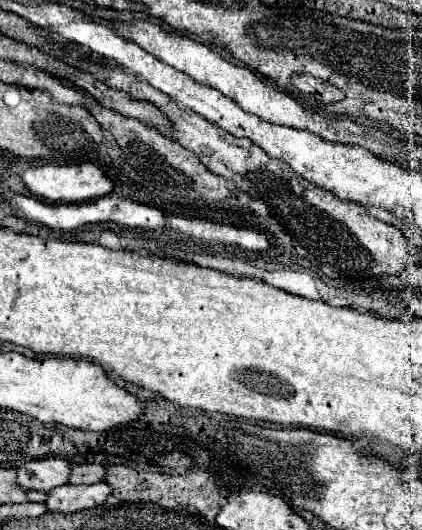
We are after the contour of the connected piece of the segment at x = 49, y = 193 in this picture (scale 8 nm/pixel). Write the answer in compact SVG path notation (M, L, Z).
M44 164L44 166L28 168L26 172L22 172L20 178L32 194L36 194L44 202L52 202L52 204L86 202L86 200L92 200L92 198L102 198L104 194L108 194L112 190L112 182L94 164L74 164L74 166Z

